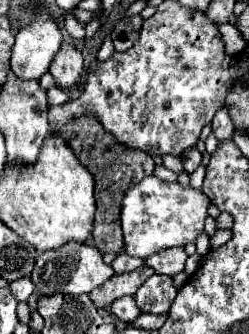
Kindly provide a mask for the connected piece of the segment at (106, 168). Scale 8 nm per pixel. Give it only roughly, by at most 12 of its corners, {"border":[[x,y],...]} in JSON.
{"border":[[94,116],[72,124],[70,148],[96,180],[94,246],[124,248],[120,208],[150,154],[120,144]]}

